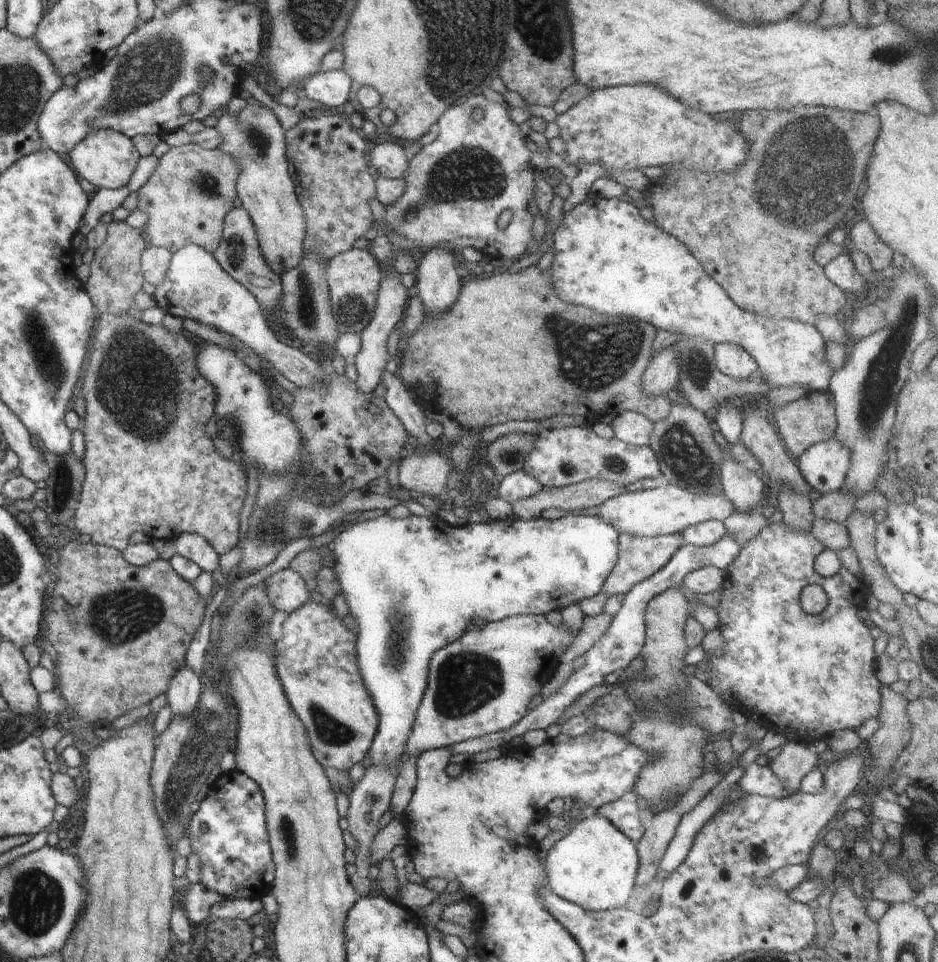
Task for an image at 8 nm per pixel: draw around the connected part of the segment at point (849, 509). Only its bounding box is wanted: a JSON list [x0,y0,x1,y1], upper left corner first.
[811,490,856,523]

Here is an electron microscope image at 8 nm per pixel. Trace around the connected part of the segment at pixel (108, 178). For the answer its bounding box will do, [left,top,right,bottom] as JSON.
[67,129,140,189]

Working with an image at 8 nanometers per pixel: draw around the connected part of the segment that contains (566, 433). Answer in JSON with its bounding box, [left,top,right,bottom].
[526,426,661,488]

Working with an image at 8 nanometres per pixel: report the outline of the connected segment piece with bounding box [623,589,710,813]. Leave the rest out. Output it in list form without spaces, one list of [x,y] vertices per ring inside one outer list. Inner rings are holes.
[[[678,589],[665,590],[649,600],[645,607],[645,643],[639,654],[644,668],[627,682],[627,689],[623,690],[635,706],[630,732],[623,737],[630,744],[650,752],[650,760],[640,769],[632,792],[652,813],[673,807],[675,797],[683,795],[691,787],[691,782],[705,772],[702,750],[710,744],[706,741],[709,732],[688,720],[676,724],[670,706],[662,706],[666,696],[674,694],[677,689],[685,689],[687,678],[690,678],[684,675],[684,660],[690,648],[683,631],[690,610]]]

